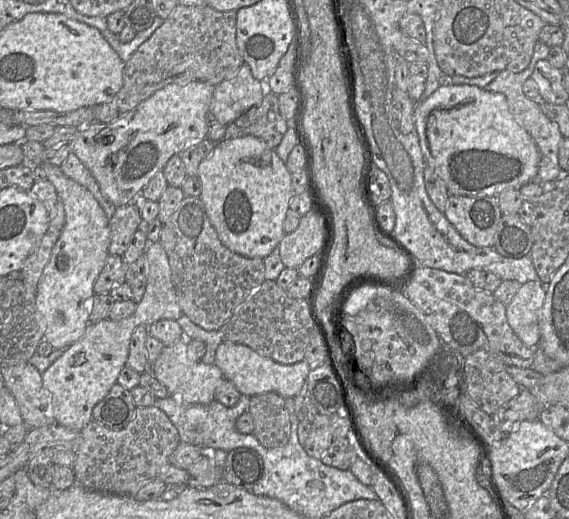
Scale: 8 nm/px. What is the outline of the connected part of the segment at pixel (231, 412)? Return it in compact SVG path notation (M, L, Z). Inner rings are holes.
M241 394L236 405L226 407L217 400L209 404L185 405L179 399L169 396L157 398L154 406L162 410L176 427L180 442L201 447L205 450L205 453L215 449L223 449L229 452L239 447L252 448L256 452L259 451L266 460L266 457L263 455L266 452L266 447L257 440L254 434L242 434L235 427L237 418L244 412L247 412L250 399L251 396Z

